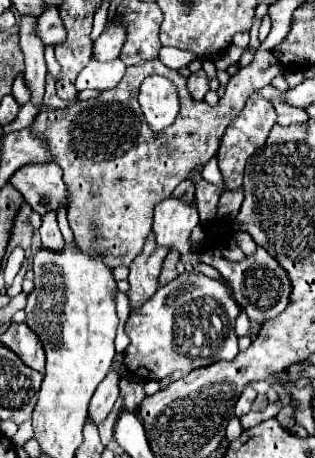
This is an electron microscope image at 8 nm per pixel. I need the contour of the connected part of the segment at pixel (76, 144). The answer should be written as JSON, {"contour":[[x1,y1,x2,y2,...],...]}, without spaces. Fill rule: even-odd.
{"contour":[[258,50,250,66,240,68,234,76,230,76,230,80,226,84,226,92,218,100,218,104,210,106,204,100,198,102,190,96,186,76,182,76,178,70,166,68,160,60,152,60,152,62,144,62,144,64,138,64,138,66,130,66,126,70,122,82,116,88,104,90,98,98,92,98,88,102,78,100,62,112,40,112,34,118,30,130,36,138,46,142,46,148,52,156,52,162,58,164,64,172,64,182,66,182,68,200,70,200,68,202,68,222,70,222,70,228,74,232,74,238,78,240,78,246,82,250,90,252,90,254,98,254,98,252,104,254,106,264,110,268,130,266,130,262,134,262,134,258,142,252,146,238,152,234,154,206,158,202,170,198,174,188,182,180,186,180,186,174,194,166,202,166,210,160,210,156,212,156,212,132,204,126,204,122,214,122,214,154,216,154,226,126,244,110,246,98,252,92,270,84,272,78,278,76,280,72,282,72,282,66,272,56,272,52],[150,74,160,74,160,76,166,76,168,80,174,82,174,86,178,88,178,96,180,96,180,114,178,114,176,122,172,126,168,126,162,132,162,136,158,140,154,140,154,144,148,146,148,126,146,126,144,114,140,110,140,104,138,104,138,88,140,88,142,80]]}

